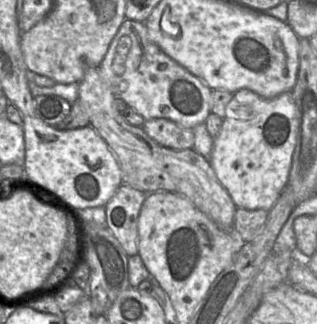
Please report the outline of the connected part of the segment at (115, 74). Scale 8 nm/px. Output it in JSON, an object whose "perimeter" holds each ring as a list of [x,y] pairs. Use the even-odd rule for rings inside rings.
{"perimeter":[[[123,21],[99,66],[99,72],[114,96],[126,101],[146,120],[167,118],[194,129],[211,113],[212,90],[149,39],[145,22]]]}

